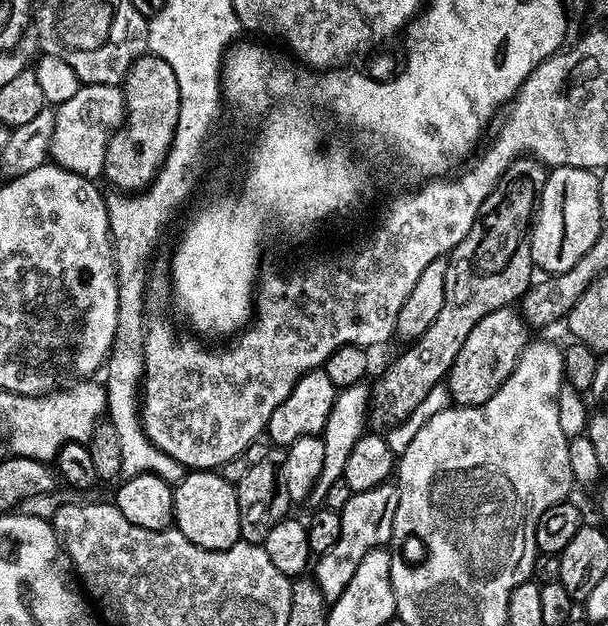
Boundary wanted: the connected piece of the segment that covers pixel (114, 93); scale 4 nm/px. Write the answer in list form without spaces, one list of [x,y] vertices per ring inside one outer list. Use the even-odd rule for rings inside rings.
[[[81,85],[78,95],[55,106],[54,112],[56,126],[52,136],[51,160],[71,173],[89,179],[99,178],[104,171],[108,143],[113,133],[124,124],[123,88],[120,85]]]

